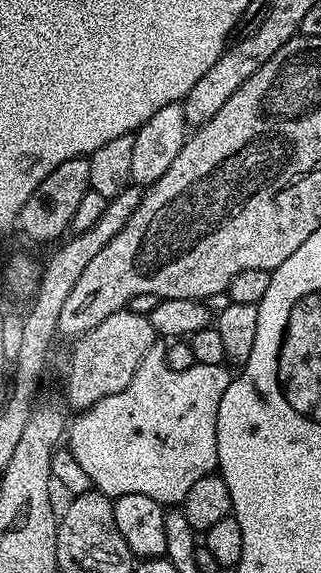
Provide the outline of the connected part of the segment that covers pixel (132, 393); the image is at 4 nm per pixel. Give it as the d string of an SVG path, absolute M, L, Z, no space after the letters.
M163 341L153 342L142 364L138 364L134 380L130 380L122 392L114 392L114 396L98 400L87 410L79 411L73 422L71 419L66 434L67 449L86 472L91 485L107 498L115 500L137 494L150 496L150 500L158 500L161 504L180 504L197 480L202 480L217 469L218 404L233 375L228 374L227 365L214 364L197 364L186 368L186 372L174 372L164 359L165 349Z

